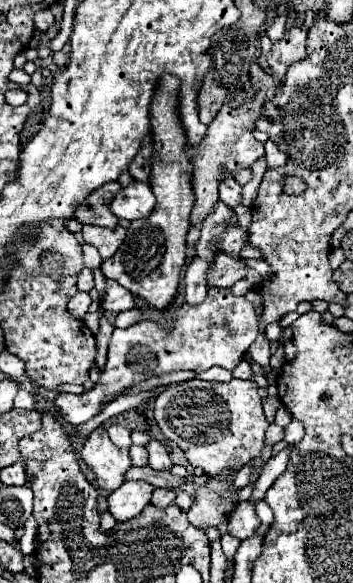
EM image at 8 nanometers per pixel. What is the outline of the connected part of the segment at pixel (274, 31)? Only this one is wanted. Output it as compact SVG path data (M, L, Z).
M280 16L280 18L276 18L268 28L266 28L266 34L268 34L268 38L272 40L272 42L278 42L282 36L284 36L284 22L286 22L286 18L284 16Z

